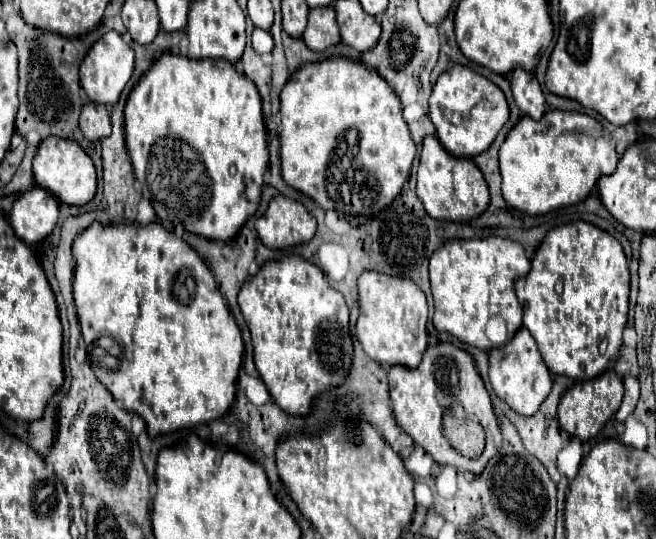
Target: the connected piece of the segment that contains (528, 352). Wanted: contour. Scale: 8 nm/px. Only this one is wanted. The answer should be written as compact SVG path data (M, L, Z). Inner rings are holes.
M521 328L505 346L489 350L489 380L501 400L505 400L517 414L533 416L541 402L551 392L551 372L547 370L535 338L527 328Z

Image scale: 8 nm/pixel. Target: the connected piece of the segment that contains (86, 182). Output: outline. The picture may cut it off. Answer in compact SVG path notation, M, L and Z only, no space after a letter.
M45 138L35 154L33 160L33 174L35 182L39 186L45 186L61 204L69 206L83 206L89 200L93 200L97 192L97 176L95 176L95 166L91 158L81 150L81 146L73 140L63 140L63 138Z

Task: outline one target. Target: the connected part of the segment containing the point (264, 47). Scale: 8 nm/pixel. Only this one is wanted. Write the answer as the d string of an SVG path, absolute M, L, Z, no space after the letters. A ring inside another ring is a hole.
M255 28L253 30L253 48L257 54L269 54L273 50L273 38L269 32Z

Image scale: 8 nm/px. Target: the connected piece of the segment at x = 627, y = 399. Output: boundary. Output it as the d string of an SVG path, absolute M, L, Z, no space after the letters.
M627 376L623 378L623 384L625 384L625 394L623 394L623 402L615 414L615 418L619 422L625 422L625 418L629 414L633 414L635 406L637 406L637 400L639 400L639 380L635 376Z

